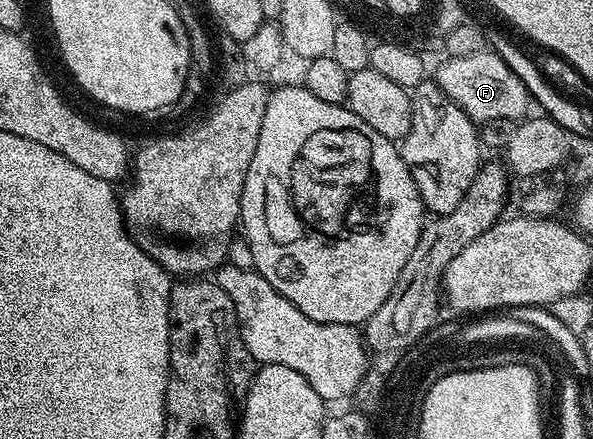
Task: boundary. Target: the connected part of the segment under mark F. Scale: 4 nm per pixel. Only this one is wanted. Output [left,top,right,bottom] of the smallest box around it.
[433,51,533,123]

